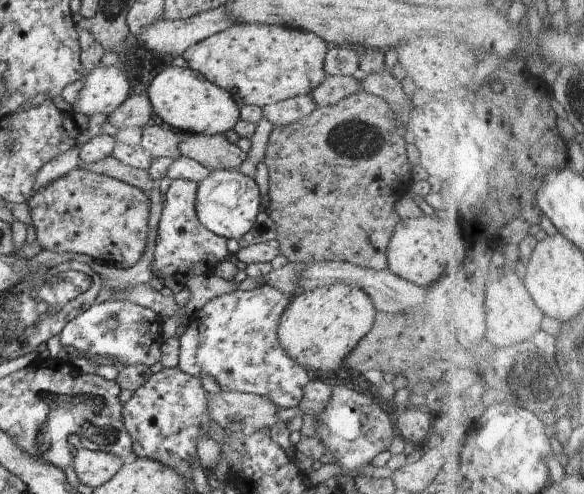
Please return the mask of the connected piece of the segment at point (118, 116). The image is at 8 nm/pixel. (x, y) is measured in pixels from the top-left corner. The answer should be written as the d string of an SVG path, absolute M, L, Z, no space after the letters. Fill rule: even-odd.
M134 92L108 115L110 124L118 129L142 129L154 120L156 120L154 110L147 95L137 95Z

